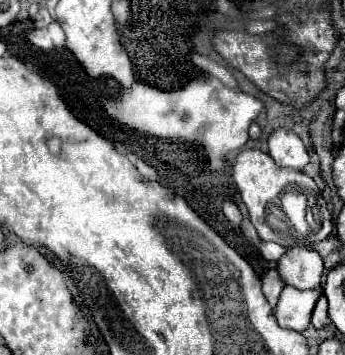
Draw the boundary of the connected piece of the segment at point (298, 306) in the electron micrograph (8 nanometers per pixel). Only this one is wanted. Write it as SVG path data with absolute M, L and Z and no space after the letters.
M285 285L279 297L279 303L275 307L277 323L285 329L293 331L305 331L311 323L311 313L317 303L317 299L323 295L323 287L315 289L295 289L291 285Z

